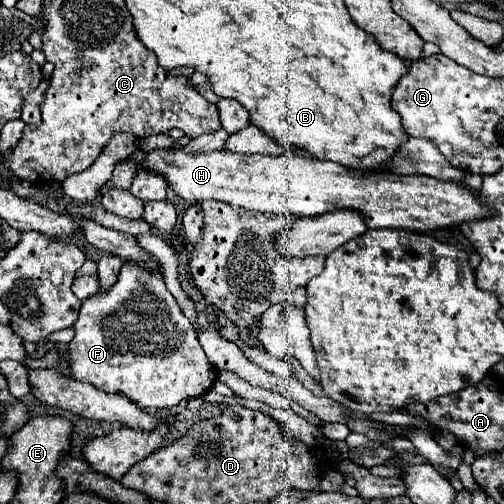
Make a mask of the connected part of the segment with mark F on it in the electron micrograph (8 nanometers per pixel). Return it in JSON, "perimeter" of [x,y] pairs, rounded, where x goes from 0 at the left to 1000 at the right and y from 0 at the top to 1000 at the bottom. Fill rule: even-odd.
{"perimeter":[[[248,518],[236,554],[216,573],[200,573],[165,597],[153,637],[145,641],[149,669],[141,692],[141,748],[181,760],[212,780],[236,780],[264,800],[300,812],[339,812],[351,800],[411,780],[431,756],[431,740],[411,720],[407,696],[391,673],[391,657],[359,621],[351,597],[323,562],[323,542],[292,534],[268,518]]]}

